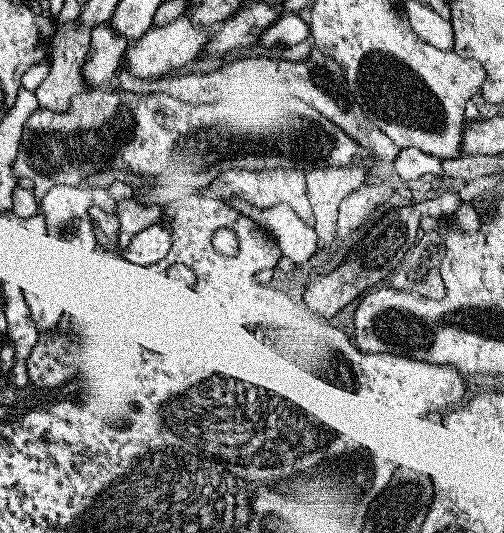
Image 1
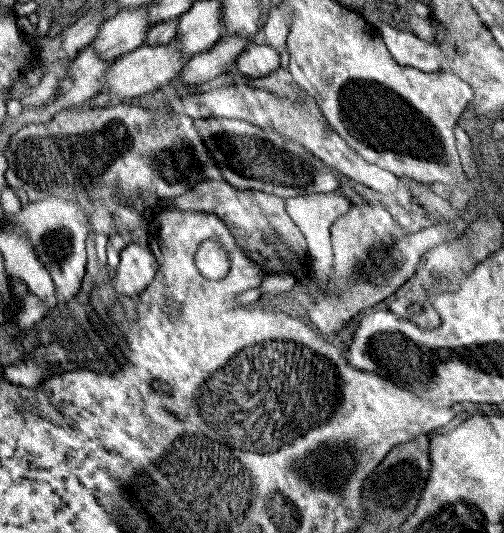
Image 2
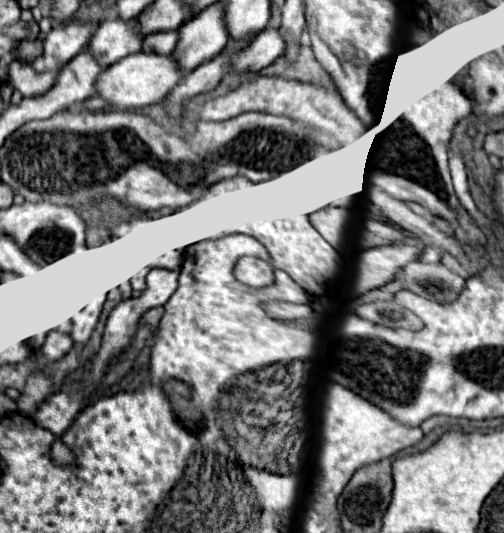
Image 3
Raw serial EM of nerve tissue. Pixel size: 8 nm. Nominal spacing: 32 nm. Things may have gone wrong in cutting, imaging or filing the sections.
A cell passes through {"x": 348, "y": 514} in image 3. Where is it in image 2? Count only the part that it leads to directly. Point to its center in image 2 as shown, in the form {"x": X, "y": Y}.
{"x": 392, "y": 489}

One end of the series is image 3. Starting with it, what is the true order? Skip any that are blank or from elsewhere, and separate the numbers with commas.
3, 2, 1

